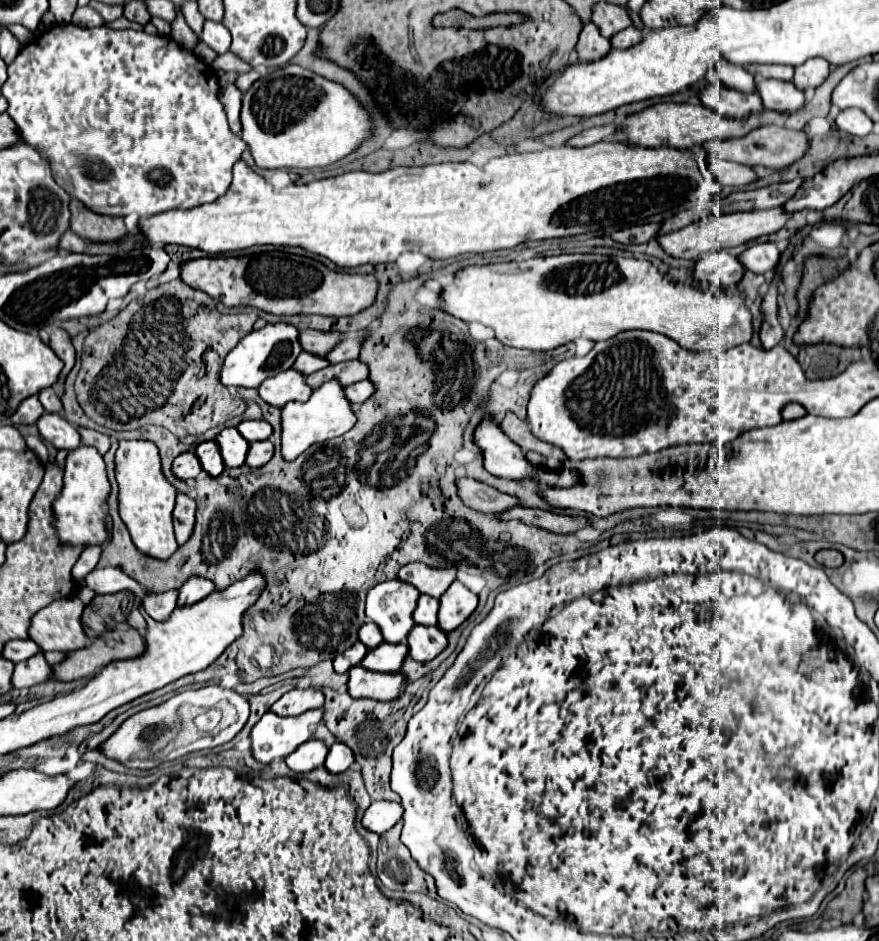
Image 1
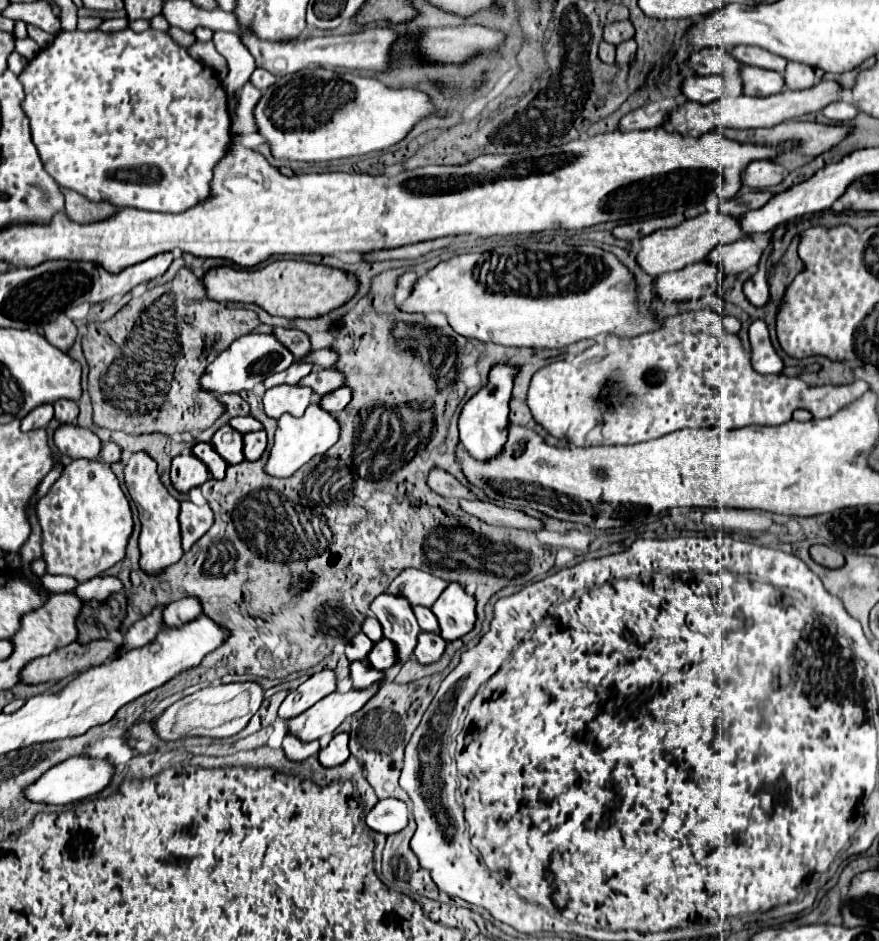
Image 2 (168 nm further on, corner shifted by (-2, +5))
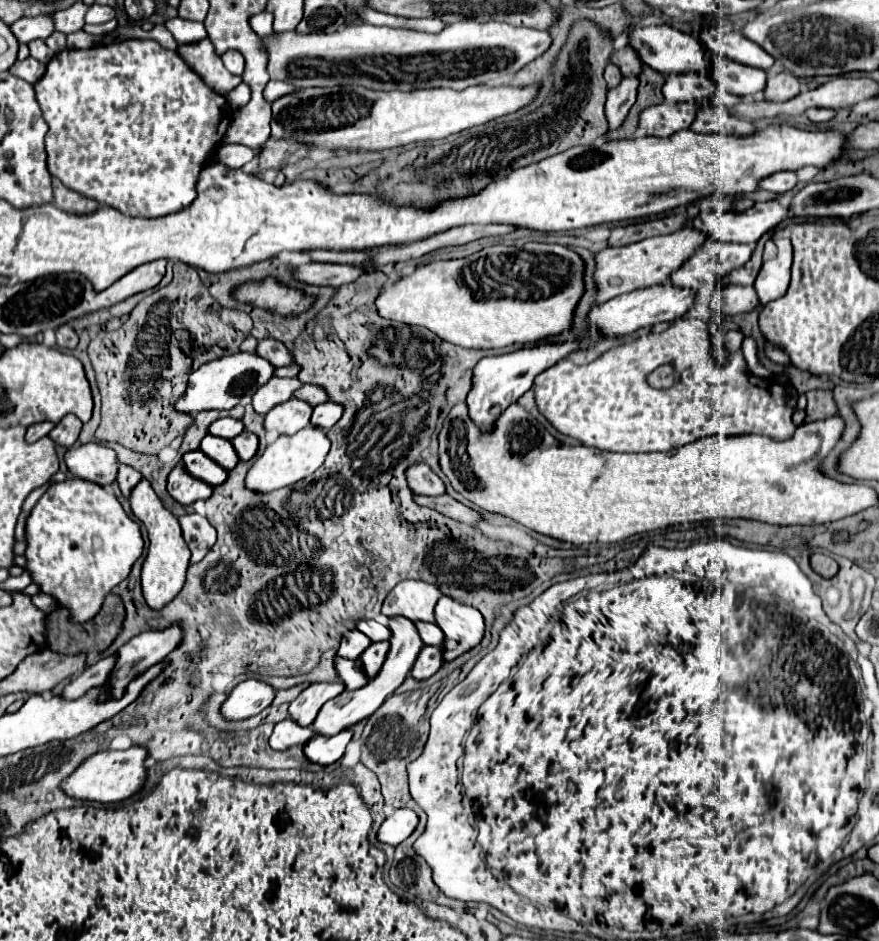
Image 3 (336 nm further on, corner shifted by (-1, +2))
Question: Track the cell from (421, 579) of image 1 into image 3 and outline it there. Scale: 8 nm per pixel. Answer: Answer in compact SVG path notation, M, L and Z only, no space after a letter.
M401 581L395 589L387 595L381 613L385 617L407 617L409 621L425 621L435 623L433 609L441 597L441 591L423 581Z

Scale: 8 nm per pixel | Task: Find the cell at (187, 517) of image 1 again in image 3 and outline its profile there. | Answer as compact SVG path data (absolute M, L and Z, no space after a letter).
M197 513L179 517L179 525L183 531L183 539L187 541L187 545L191 549L191 563L201 561L207 555L207 551L215 545L217 531L205 517L201 517Z

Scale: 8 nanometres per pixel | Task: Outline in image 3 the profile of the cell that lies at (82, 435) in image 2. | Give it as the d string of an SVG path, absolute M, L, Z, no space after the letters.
M87 443L69 449L65 453L65 463L75 477L97 483L101 487L111 485L117 479L117 455L113 449L103 447L99 443Z

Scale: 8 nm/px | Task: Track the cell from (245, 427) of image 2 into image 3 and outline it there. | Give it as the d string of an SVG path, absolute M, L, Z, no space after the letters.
M225 417L225 419L217 419L209 425L209 435L215 435L215 437L223 437L223 439L233 439L237 437L239 433L243 433L243 423L239 419L231 419L231 417Z

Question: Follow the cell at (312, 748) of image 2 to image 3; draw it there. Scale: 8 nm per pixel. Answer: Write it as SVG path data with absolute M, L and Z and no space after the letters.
M283 719L275 725L273 735L271 735L271 747L277 751L285 751L287 747L293 745L301 745L307 743L307 739L311 739L315 733L309 727L301 727L297 721L293 719Z

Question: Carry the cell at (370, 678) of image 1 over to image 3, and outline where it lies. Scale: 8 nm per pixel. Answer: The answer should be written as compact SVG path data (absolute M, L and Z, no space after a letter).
M335 657L333 659L333 665L335 665L335 671L341 679L341 683L347 687L347 689L359 689L367 683L367 677L363 675L361 671L361 663L359 661L351 661L351 659L343 659L343 657Z

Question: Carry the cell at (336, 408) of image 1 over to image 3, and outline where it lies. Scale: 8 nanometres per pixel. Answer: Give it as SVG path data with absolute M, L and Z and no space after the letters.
M307 425L303 431L291 435L291 437L279 437L271 445L265 447L265 451L257 457L253 467L249 469L245 477L245 487L255 491L255 493L271 493L281 487L293 485L309 475L313 475L325 461L329 453L329 439L327 431L319 431L319 427Z

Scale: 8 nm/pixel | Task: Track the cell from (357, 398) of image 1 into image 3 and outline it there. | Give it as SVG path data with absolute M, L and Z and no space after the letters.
M327 401L319 407L313 409L313 415L311 415L311 425L313 427L319 427L319 429L331 429L335 421L339 421L343 413L343 407L339 407L339 403L333 403L333 401Z

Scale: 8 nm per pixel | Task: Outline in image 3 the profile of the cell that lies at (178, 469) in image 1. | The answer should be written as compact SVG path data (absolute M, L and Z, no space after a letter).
M177 465L169 473L167 491L177 503L191 505L197 499L209 499L213 493L213 487L209 487L207 483L199 483L199 479L191 479L191 475L187 475L187 471L183 471L183 465Z

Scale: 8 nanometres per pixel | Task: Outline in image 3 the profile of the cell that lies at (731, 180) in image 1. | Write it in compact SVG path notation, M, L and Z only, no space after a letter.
M783 171L783 173L773 173L771 177L765 177L765 179L761 179L761 183L759 183L759 187L761 189L767 189L767 191L771 191L771 193L777 193L777 195L781 195L781 193L785 193L785 191L791 191L795 185L797 185L797 175L793 173L793 171Z

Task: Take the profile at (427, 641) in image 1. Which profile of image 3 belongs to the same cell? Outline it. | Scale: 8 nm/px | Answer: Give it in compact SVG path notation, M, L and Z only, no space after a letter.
M423 647L421 653L417 655L417 661L411 669L411 677L417 681L429 679L431 675L437 673L437 669L443 665L441 649L439 647Z

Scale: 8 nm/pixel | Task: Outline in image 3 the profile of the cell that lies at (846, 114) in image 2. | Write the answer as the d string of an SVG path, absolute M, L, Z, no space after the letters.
M811 107L805 111L805 115L815 121L815 123L821 123L821 121L829 121L831 117L835 117L835 111L833 109L823 109L823 107Z

